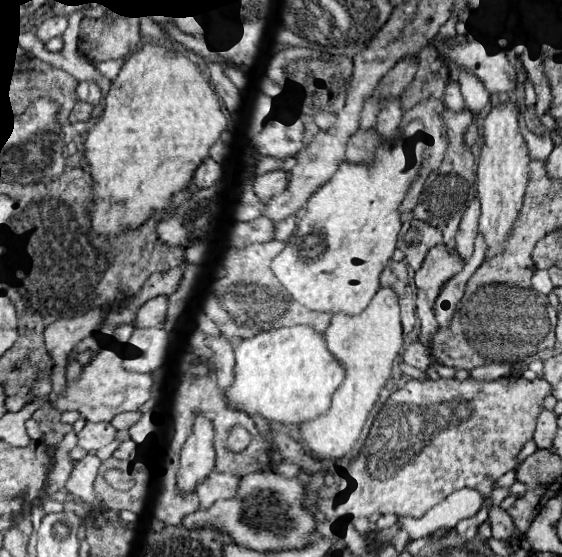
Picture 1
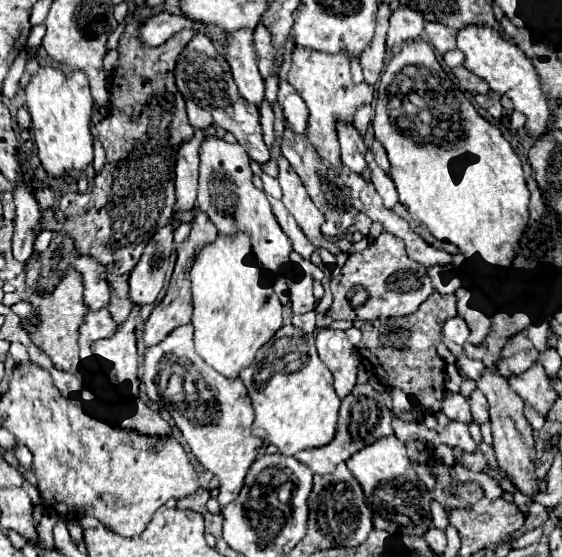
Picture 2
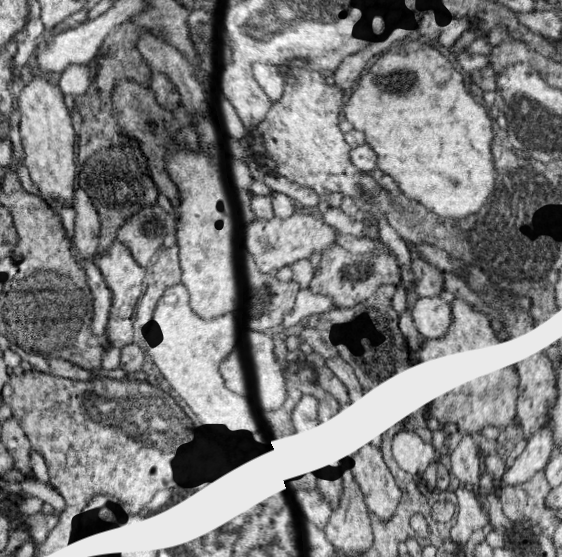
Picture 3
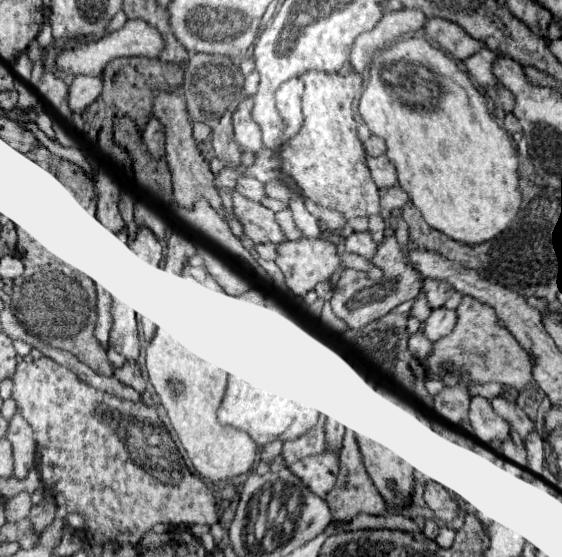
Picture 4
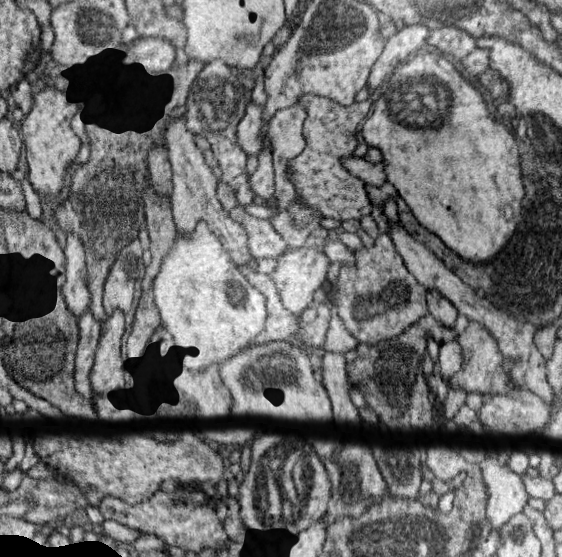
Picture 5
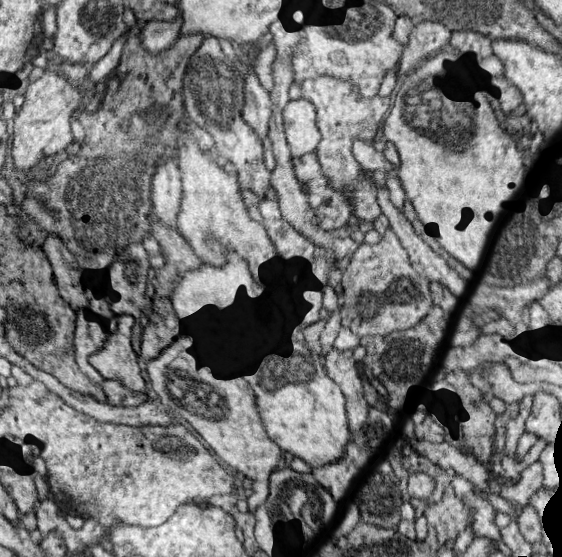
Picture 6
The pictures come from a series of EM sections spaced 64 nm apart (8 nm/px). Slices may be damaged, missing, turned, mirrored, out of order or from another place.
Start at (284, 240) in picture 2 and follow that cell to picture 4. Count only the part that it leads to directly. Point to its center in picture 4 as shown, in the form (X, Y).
(192, 180)

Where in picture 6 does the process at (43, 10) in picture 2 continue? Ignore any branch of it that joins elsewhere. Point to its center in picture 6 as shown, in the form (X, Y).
(48, 21)

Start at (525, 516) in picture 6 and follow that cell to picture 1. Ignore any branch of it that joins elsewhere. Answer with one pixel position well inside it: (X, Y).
(14, 541)

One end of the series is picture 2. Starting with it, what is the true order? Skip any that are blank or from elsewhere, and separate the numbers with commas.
2, 6, 5, 4, 3, 1

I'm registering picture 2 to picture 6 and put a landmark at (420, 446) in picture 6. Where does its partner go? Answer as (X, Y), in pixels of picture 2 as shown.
(451, 455)

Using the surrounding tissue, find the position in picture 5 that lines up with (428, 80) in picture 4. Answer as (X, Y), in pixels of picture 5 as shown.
(432, 89)

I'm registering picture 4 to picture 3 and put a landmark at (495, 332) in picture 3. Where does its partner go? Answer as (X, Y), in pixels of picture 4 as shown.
(496, 329)

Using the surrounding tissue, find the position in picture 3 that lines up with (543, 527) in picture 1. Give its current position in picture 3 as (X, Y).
(19, 546)

